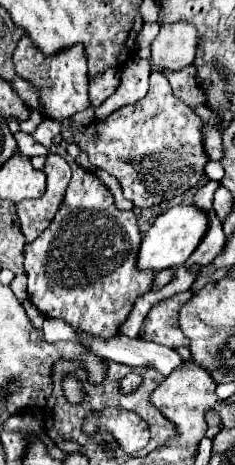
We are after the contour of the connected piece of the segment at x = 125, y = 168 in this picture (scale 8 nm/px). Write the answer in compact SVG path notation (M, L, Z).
M154 70L150 74L150 90L142 100L118 108L114 114L108 116L108 120L102 120L102 128L96 128L96 124L100 124L100 122L94 122L92 126L82 130L82 134L64 132L62 138L66 142L78 144L88 154L92 166L102 168L110 176L114 176L120 182L120 186L124 188L124 198L128 198L134 206L148 208L148 206L160 204L164 200L172 200L172 198L180 196L182 192L186 192L188 188L194 188L194 186L202 184L202 180L206 180L204 164L208 162L208 158L200 144L202 122L192 108L184 106L172 94L168 80L164 78L162 72Z

